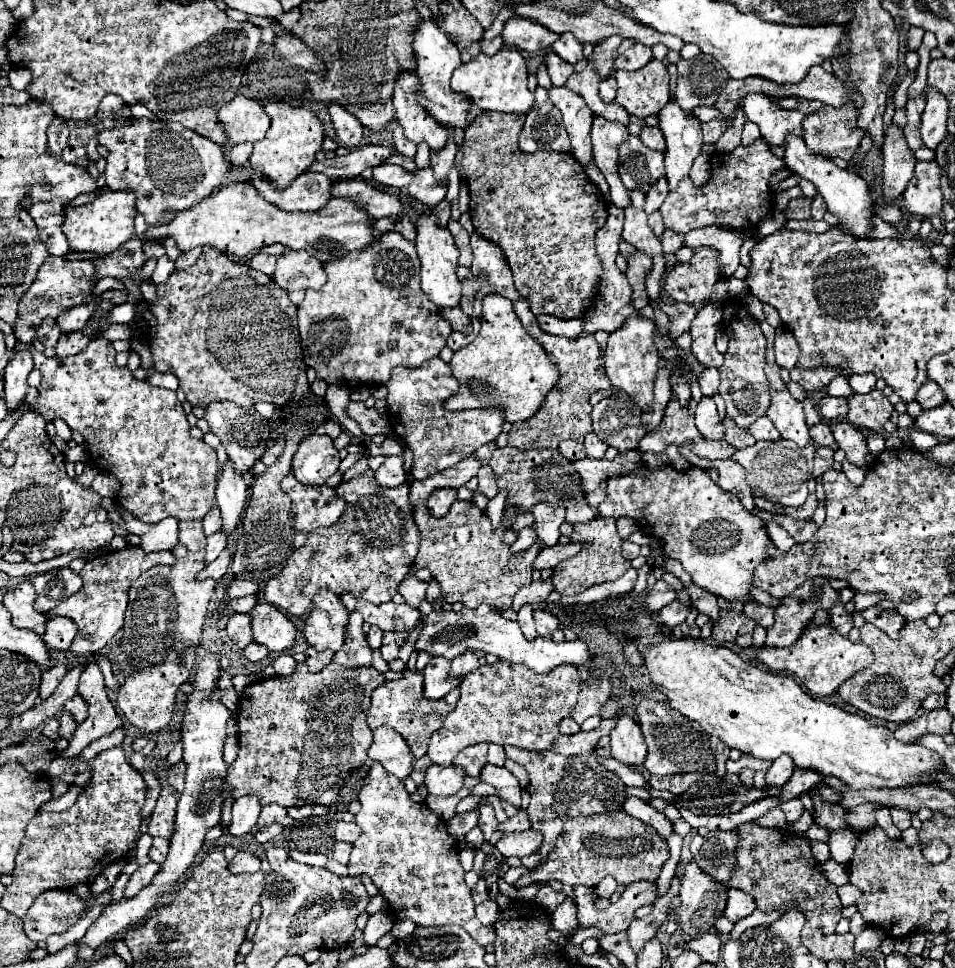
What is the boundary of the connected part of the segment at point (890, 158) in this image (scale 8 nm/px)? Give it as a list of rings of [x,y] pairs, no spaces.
[[[894,124],[886,130],[886,140],[882,146],[884,168],[882,168],[882,200],[892,204],[898,200],[914,174],[916,158],[906,144],[900,128]]]

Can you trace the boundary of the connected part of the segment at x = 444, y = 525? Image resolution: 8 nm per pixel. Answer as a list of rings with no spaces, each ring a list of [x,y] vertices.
[[[456,500],[444,518],[434,518],[426,506],[418,506],[418,510],[414,510],[414,522],[422,532],[414,568],[430,570],[446,602],[462,602],[466,608],[476,608],[486,602],[492,608],[506,610],[514,594],[532,582],[532,562],[540,546],[512,554],[508,546],[500,542],[506,528],[500,524],[498,530],[492,530],[488,516],[474,502]]]

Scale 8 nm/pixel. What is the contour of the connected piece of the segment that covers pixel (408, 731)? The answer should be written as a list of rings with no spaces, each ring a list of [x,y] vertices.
[[[406,672],[400,680],[390,680],[372,694],[372,706],[368,710],[368,726],[370,730],[376,730],[378,726],[390,726],[394,728],[404,740],[410,744],[410,750],[416,758],[426,754],[428,740],[434,730],[438,730],[446,718],[446,714],[452,710],[450,704],[444,700],[426,700],[422,698],[422,674],[420,672]]]

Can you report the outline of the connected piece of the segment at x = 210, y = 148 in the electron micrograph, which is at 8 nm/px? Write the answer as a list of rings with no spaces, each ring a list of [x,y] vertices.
[[[132,120],[128,124],[122,124],[118,128],[102,130],[98,136],[98,142],[108,148],[108,166],[106,166],[106,186],[112,190],[128,190],[136,194],[136,208],[146,216],[148,224],[158,222],[162,210],[170,206],[172,210],[186,210],[186,206],[192,206],[198,202],[198,198],[206,198],[206,194],[212,194],[228,174],[228,160],[220,144],[184,128],[182,124],[172,124],[164,120]]]

